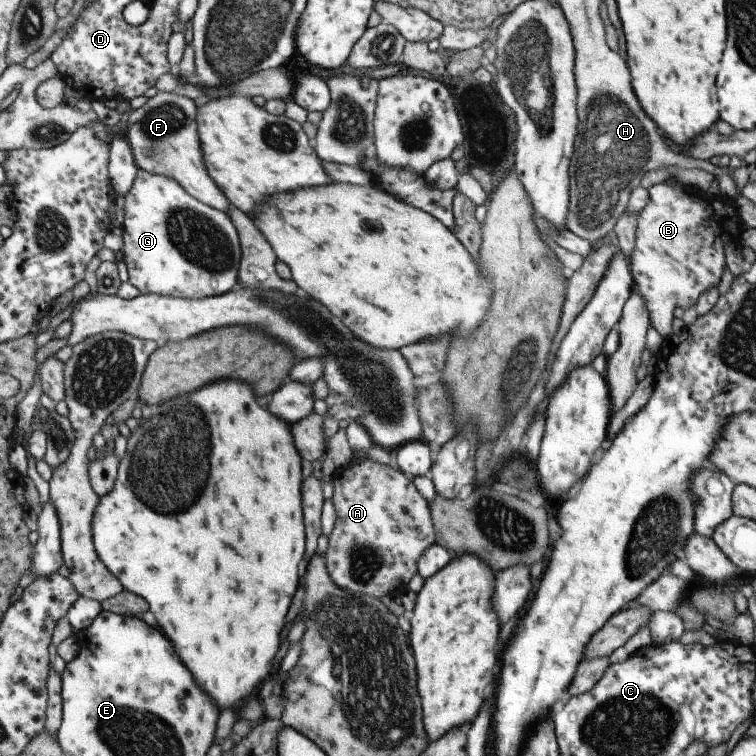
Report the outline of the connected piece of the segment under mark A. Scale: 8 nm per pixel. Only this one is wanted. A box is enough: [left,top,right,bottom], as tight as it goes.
[324,459,435,599]

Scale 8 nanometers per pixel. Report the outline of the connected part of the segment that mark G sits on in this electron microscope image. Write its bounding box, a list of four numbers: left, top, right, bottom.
[119,169,240,299]

